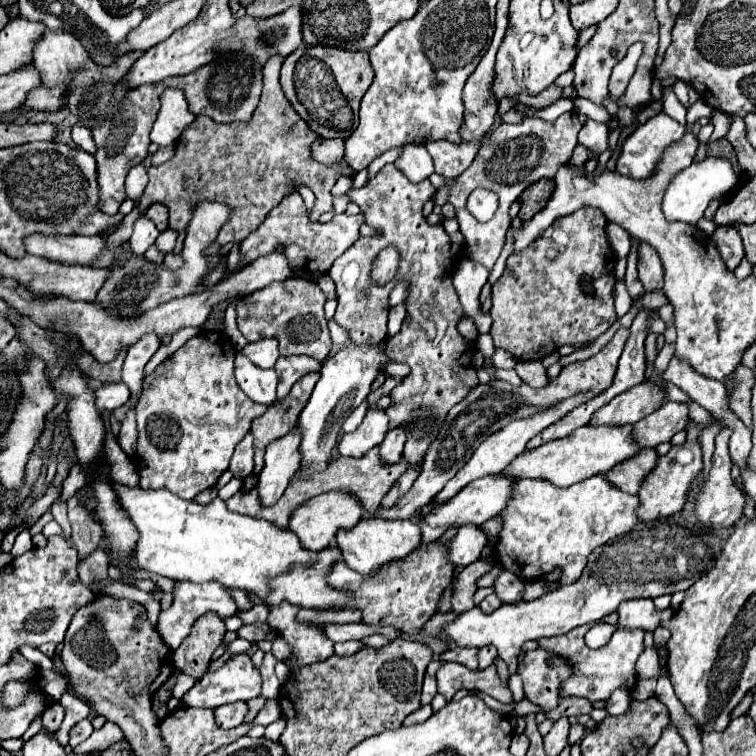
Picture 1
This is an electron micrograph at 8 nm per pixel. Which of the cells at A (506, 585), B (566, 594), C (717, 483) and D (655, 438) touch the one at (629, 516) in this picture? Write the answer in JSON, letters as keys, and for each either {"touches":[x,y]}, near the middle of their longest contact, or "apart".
{"A":{"touches":[515,574]},"B":{"touches":[597,547]},"C":"apart","D":"apart"}

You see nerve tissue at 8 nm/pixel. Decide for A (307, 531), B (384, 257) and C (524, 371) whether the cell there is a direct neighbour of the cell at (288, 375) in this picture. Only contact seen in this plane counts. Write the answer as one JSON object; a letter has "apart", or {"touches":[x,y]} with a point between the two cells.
{"A":"apart","B":"apart","C":"apart"}

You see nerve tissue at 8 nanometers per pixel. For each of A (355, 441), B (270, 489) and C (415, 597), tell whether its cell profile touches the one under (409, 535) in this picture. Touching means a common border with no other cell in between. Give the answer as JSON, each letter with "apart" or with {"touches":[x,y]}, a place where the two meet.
{"A":"apart","B":"apart","C":{"touches":[380,566]}}

